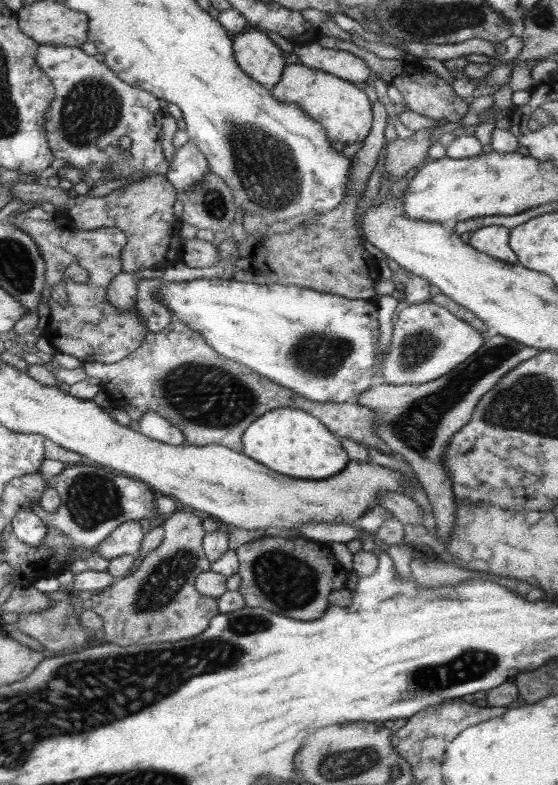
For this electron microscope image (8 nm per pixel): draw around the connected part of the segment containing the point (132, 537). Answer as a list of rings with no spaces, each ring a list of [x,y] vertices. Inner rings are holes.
[[[129,520],[117,526],[97,547],[93,550],[102,558],[112,560],[121,554],[138,554],[145,533],[142,526],[136,520]]]

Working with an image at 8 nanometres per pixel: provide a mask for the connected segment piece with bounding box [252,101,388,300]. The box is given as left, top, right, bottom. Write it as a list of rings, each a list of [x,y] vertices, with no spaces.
[[[372,101],[371,107],[373,110],[371,131],[361,142],[362,147],[351,158],[347,195],[339,206],[317,214],[315,218],[305,220],[303,224],[294,223],[291,231],[286,234],[278,234],[274,230],[258,241],[252,270],[266,277],[268,283],[296,285],[352,300],[376,298],[374,285],[380,281],[379,262],[364,248],[362,237],[355,227],[357,203],[386,145],[384,130],[388,122],[387,107],[380,101]]]

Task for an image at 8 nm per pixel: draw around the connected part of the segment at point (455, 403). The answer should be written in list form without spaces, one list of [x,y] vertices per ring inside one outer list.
[[[493,333],[479,350],[472,354],[464,363],[461,363],[457,369],[436,380],[431,380],[424,384],[395,385],[384,383],[376,387],[370,387],[367,391],[361,392],[355,399],[358,404],[375,410],[377,421],[380,423],[378,428],[376,428],[376,435],[385,442],[386,450],[392,453],[397,452],[412,466],[412,470],[416,473],[432,506],[437,530],[436,538],[441,542],[447,541],[451,535],[457,514],[452,481],[443,465],[443,458],[445,457],[443,454],[447,449],[448,441],[452,440],[452,436],[456,436],[456,432],[460,432],[460,428],[464,428],[470,422],[469,420],[474,408],[476,408],[476,403],[504,374],[512,372],[516,366],[524,363],[524,360],[530,360],[530,358],[538,356],[541,352],[540,349],[524,346],[515,340]]]

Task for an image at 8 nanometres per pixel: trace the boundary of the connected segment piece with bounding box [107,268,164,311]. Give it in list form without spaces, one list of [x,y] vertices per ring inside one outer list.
[[[142,268],[136,272],[120,270],[108,285],[108,303],[120,311],[136,308],[138,278],[160,278],[163,274],[164,270],[158,268]]]

